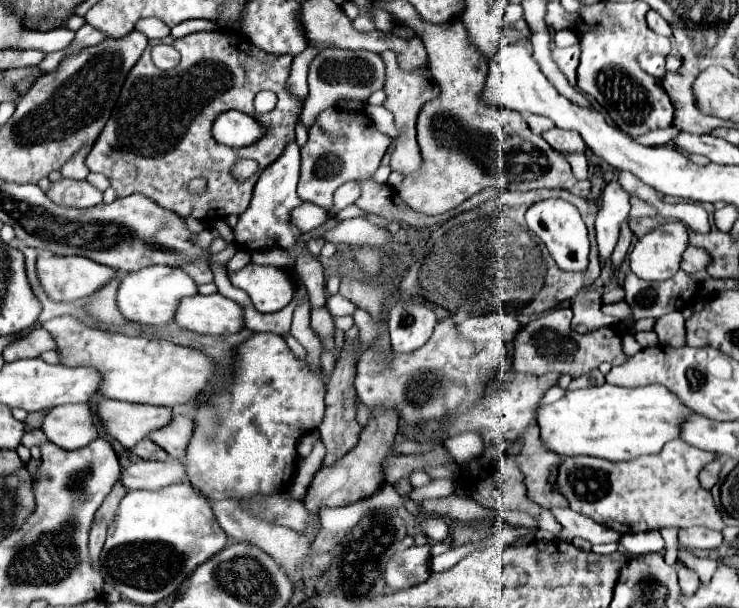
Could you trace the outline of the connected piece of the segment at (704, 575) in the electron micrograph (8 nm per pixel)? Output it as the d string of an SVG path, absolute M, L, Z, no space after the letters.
M678 549L679 559L697 572L701 583L707 583L716 571L717 562L710 558L696 558L687 549Z

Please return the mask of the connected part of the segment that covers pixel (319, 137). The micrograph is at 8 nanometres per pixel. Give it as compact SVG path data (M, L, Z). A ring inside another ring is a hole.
M325 109L309 129L309 141L301 149L301 179L297 187L299 197L323 207L325 211L331 211L333 217L335 189L347 181L373 179L373 173L381 165L381 159L391 143L393 139L377 131L365 111L361 115L347 115L337 109Z

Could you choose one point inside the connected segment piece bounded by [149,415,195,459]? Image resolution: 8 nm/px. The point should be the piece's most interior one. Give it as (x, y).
(174, 439)

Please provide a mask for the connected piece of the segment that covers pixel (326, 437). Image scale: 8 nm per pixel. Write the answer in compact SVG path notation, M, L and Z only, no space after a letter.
M343 349L341 359L337 361L337 365L333 369L331 379L327 381L327 397L325 397L327 411L325 411L325 419L319 427L321 441L327 447L327 455L325 455L323 465L333 465L337 459L341 459L345 453L349 453L359 441L359 433L361 433L363 427L355 419L357 393L355 393L355 387L353 387L353 379L355 379L355 357L353 357L351 349Z

